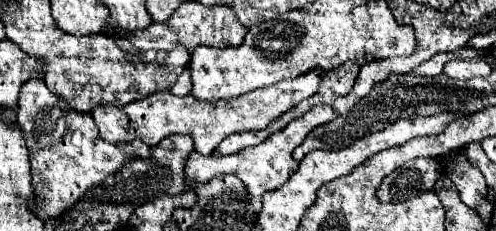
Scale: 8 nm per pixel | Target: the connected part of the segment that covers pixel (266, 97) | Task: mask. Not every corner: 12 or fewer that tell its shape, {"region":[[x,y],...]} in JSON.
{"region":[[311,70],[221,102],[165,90],[95,106],[107,142],[155,148],[171,134],[209,156],[319,90]]}

